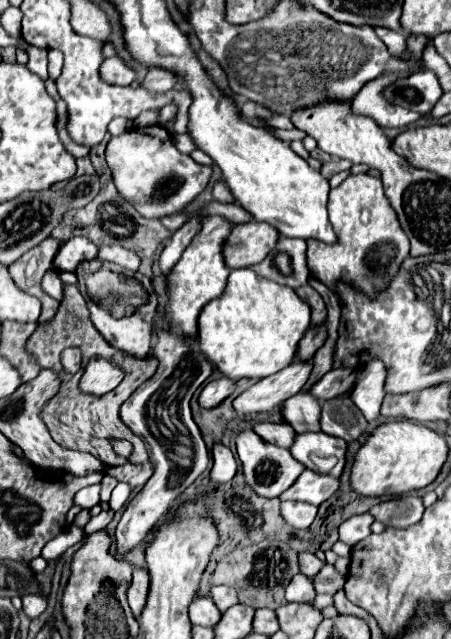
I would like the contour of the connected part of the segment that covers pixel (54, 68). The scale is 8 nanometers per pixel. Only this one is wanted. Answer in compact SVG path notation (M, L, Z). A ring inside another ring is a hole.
M48 50L48 74L52 80L56 80L62 72L62 52L60 50Z

